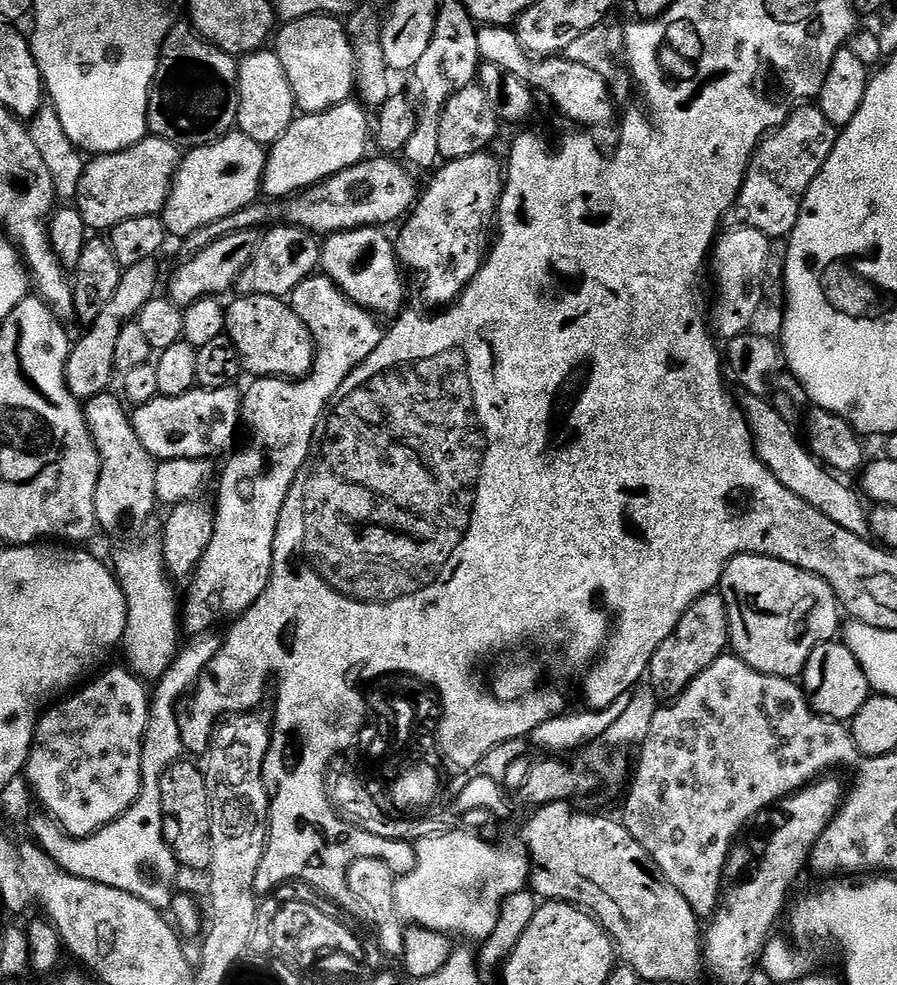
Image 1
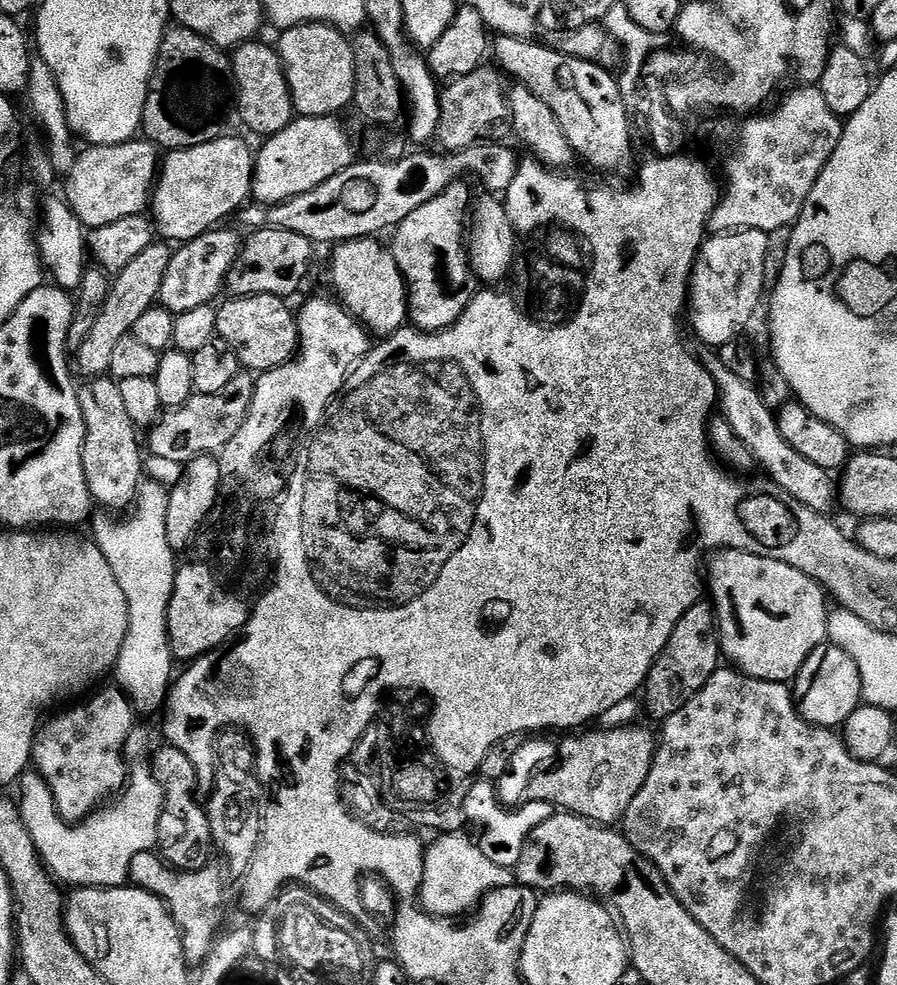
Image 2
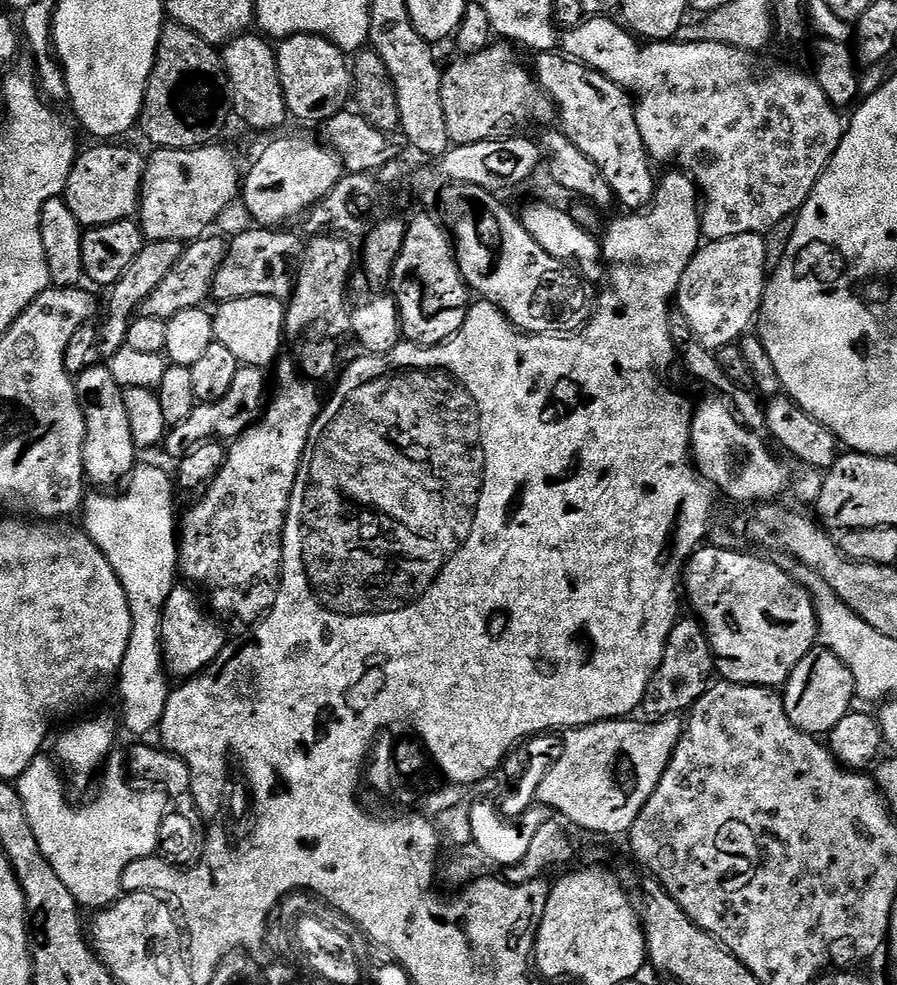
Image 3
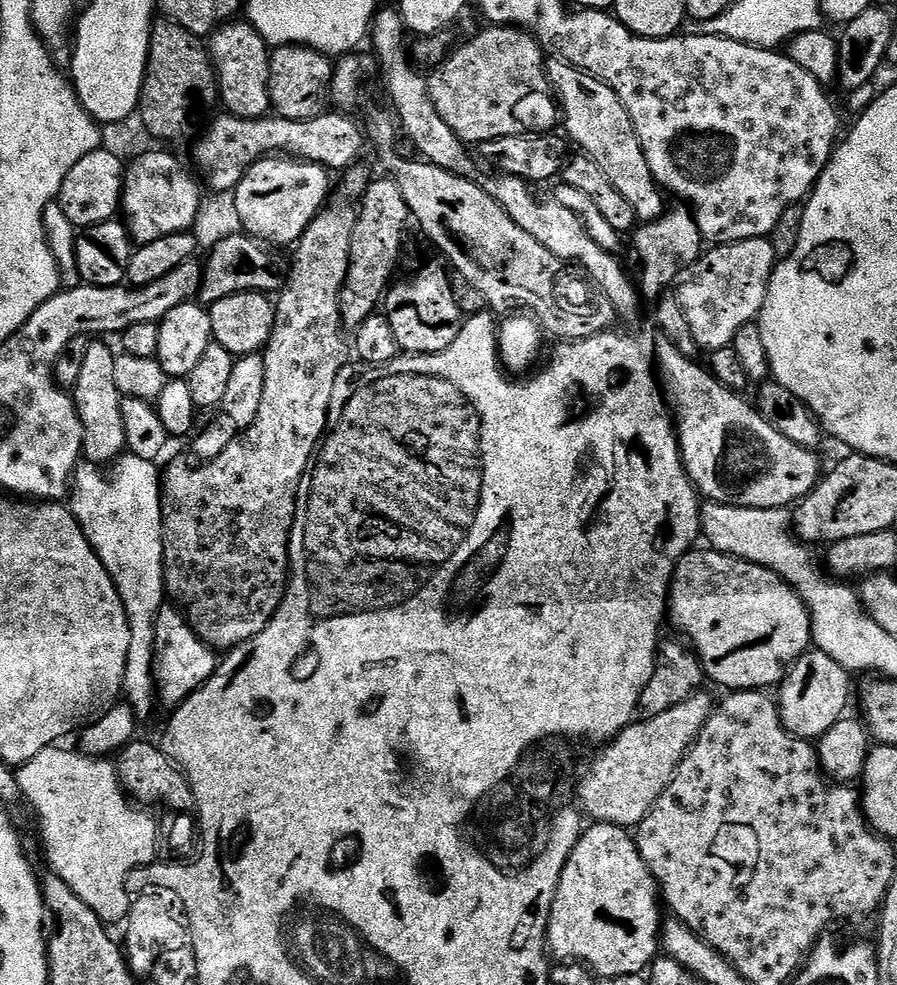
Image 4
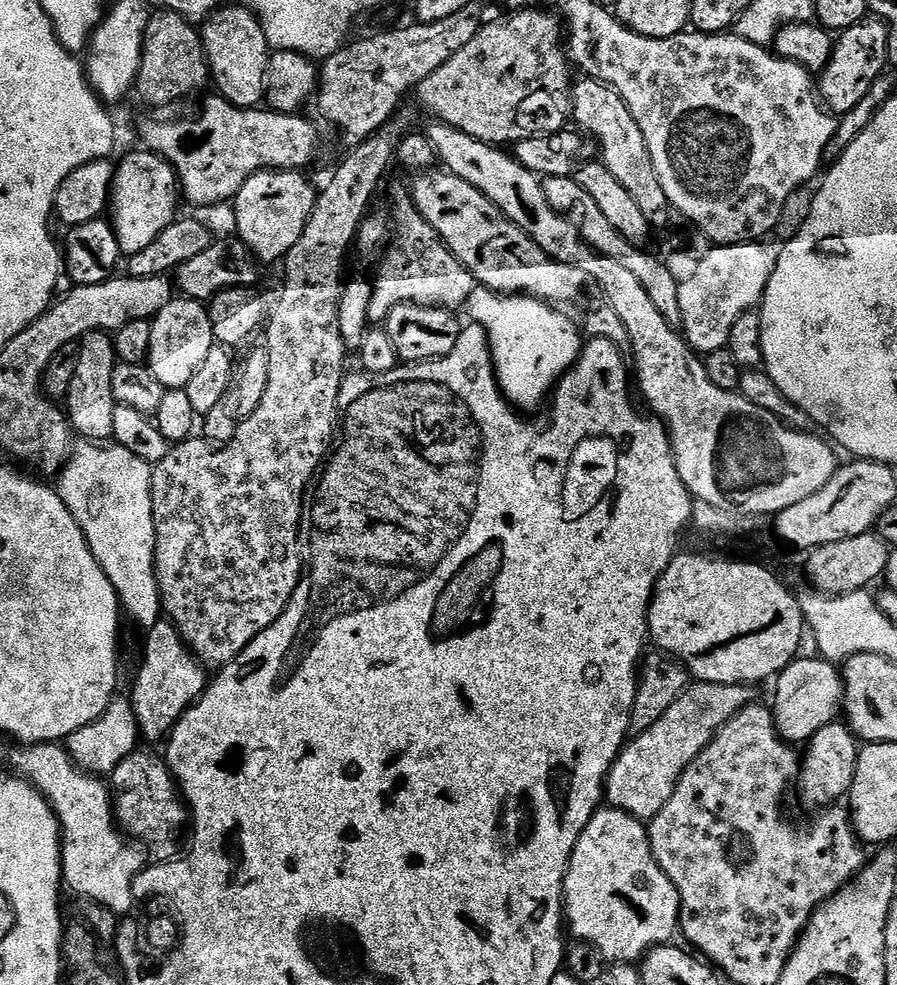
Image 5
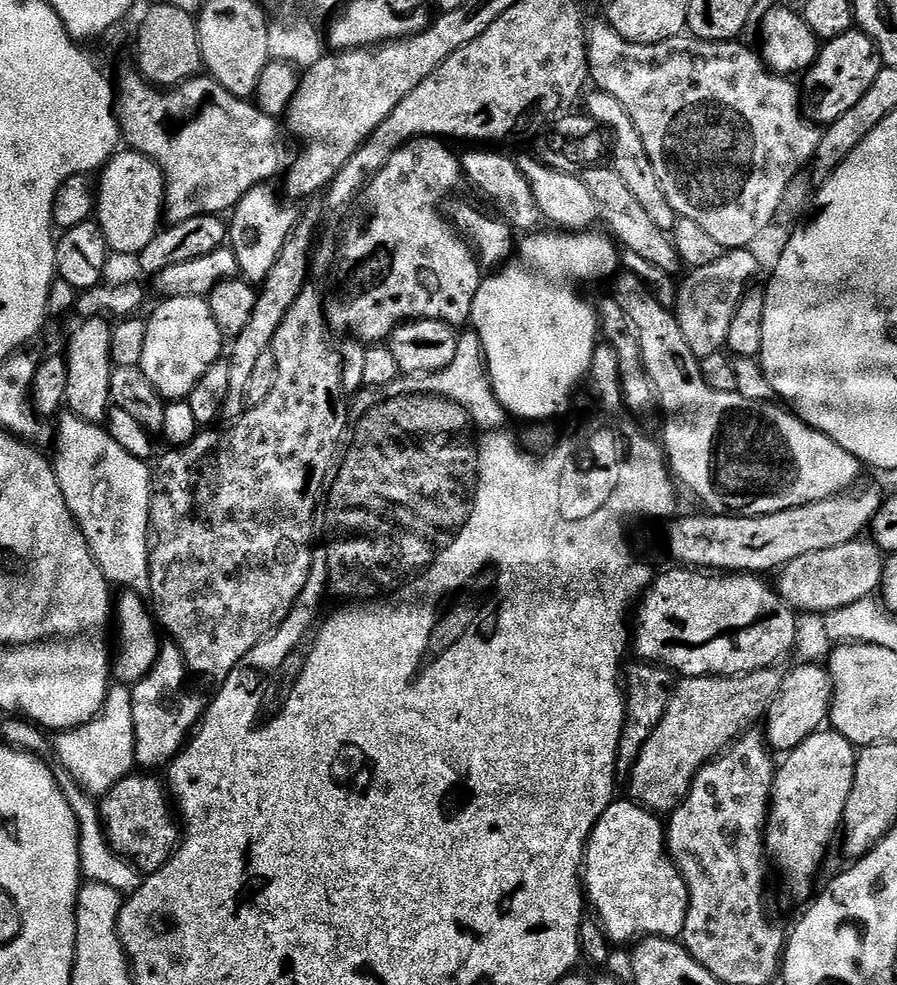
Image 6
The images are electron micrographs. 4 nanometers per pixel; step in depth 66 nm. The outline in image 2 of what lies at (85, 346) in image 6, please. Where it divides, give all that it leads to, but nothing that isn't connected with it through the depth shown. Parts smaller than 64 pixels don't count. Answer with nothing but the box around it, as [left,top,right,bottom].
[76,376,146,514]

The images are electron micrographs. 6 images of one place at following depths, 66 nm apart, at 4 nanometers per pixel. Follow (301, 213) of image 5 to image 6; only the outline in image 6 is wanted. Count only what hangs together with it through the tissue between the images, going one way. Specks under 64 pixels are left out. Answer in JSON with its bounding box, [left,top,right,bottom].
[228,184,298,286]

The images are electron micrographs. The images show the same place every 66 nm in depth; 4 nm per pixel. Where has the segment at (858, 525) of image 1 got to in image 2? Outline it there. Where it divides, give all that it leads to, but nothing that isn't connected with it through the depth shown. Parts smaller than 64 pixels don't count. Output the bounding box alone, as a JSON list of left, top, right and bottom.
[698,346,838,514]

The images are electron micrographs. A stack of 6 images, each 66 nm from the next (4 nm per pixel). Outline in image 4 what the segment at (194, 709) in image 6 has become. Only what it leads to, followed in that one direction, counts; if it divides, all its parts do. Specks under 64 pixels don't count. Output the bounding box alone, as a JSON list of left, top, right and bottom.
[152,602,218,709]

